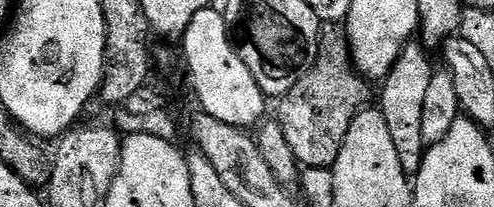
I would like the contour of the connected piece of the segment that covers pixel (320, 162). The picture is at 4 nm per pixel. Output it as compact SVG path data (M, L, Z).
M328 22L321 27L318 38L318 58L314 66L284 96L279 97L280 116L278 123L282 126L282 134L286 134L286 143L294 150L294 158L305 169L329 168L335 164L342 150L342 142L346 142L346 134L358 113L365 111L368 100L369 81L356 70L352 61L352 51L348 48L348 33L340 22Z

